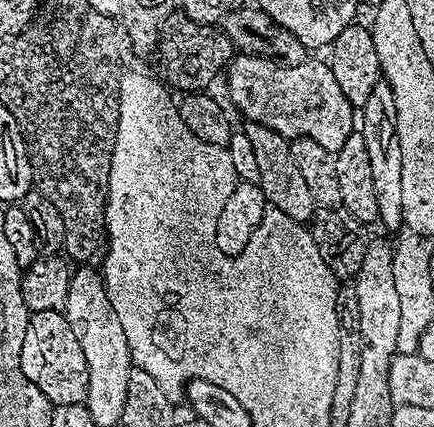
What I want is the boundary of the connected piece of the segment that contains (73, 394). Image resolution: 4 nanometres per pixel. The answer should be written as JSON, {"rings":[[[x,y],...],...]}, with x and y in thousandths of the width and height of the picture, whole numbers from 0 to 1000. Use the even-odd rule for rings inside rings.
{"rings":[[[83,728],[67,735],[51,848],[55,881],[97,911],[122,956],[145,958],[200,937],[207,874],[198,874],[198,836],[145,733]]]}

